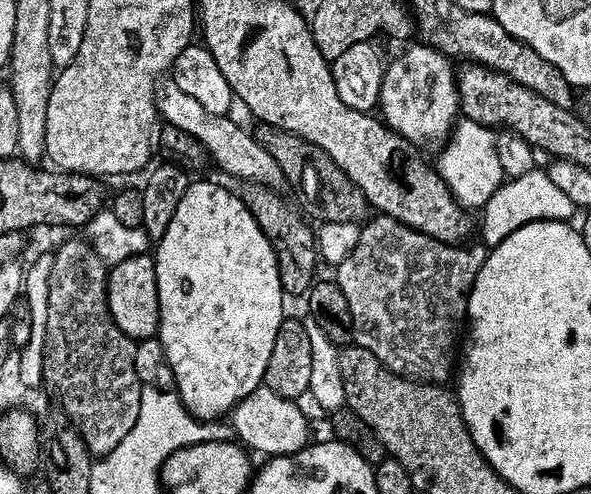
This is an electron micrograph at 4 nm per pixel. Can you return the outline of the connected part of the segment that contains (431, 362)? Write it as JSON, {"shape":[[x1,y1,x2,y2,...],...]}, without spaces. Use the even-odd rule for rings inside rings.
{"shape":[[379,214,374,218,368,219,360,227,357,246,353,246,353,250,349,250,349,254,337,265,334,269,335,273,333,273,335,283,341,286,341,294,345,294,346,300,349,301,349,314,353,314,354,343,358,347,369,350,369,354,373,354,379,359,383,363,383,367,391,372,396,372,398,376,408,376,410,380,421,380,425,384,446,385,448,383,446,380,451,376,451,367,455,364,455,356,451,351,455,348,455,339,459,336,459,327,462,324,464,327,467,320,467,299,471,293,473,282,485,262,488,249,479,242,476,244,468,243,466,246,459,242,446,244,443,240,438,240,429,234,418,232,415,228,405,226,400,220,394,220,391,216]]}

